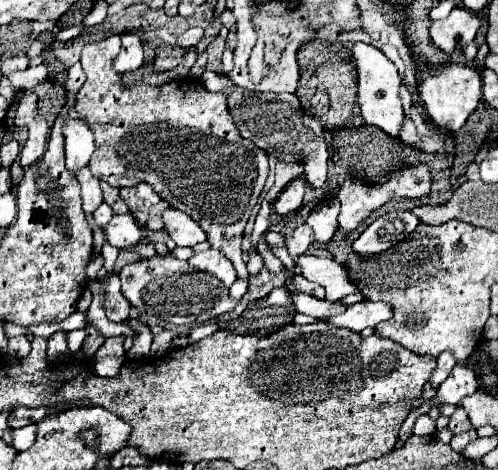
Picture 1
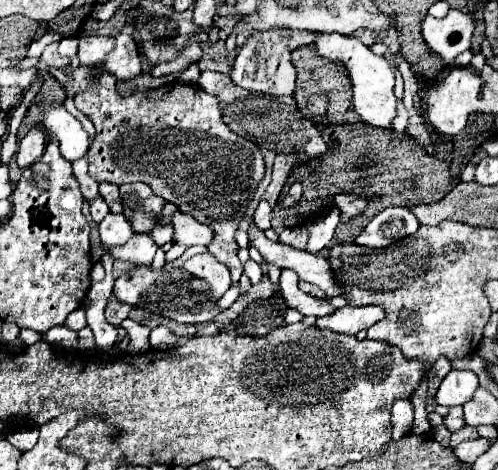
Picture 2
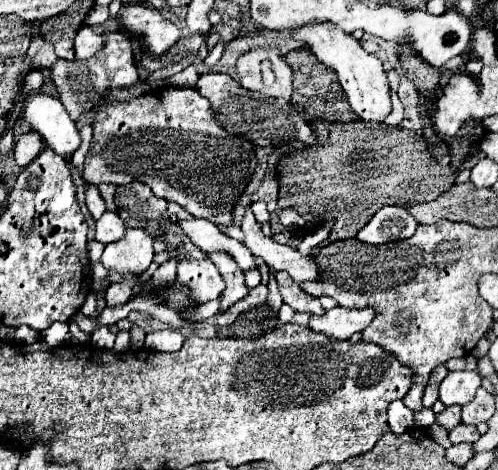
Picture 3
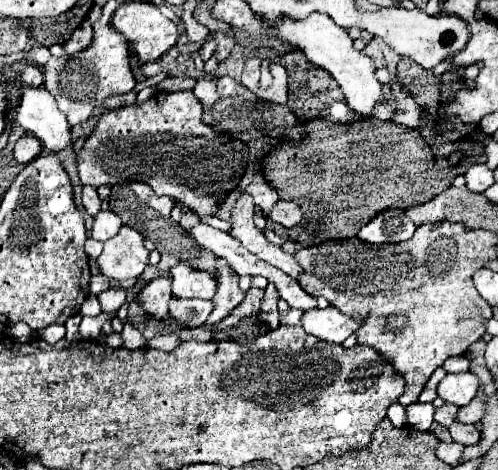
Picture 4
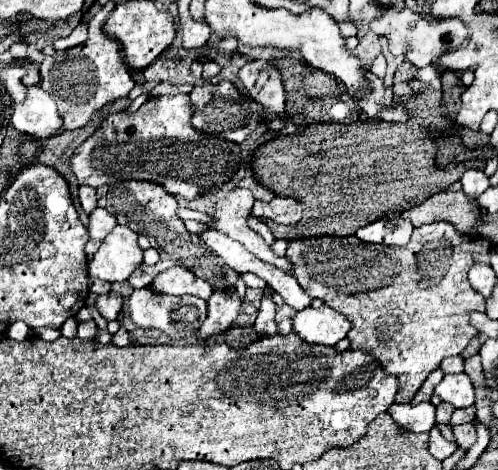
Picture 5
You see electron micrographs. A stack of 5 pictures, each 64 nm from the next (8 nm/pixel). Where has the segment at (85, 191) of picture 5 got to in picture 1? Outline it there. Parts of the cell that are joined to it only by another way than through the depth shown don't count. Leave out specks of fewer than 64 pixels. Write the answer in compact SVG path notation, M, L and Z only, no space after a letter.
M102 202L102 204L94 210L94 214L92 214L92 216L94 216L94 220L96 220L96 224L98 224L98 226L104 226L104 224L112 218L112 214L114 214L114 212L112 212L112 208L110 208L106 202Z

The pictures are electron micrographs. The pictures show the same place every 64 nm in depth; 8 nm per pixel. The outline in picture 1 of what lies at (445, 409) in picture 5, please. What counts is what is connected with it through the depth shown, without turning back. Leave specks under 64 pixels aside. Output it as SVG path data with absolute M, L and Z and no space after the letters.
M458 406L458 408L454 410L454 414L450 416L450 424L448 424L448 428L450 428L454 434L472 428L472 426L468 424L468 416L466 416L466 412L464 412L462 406Z

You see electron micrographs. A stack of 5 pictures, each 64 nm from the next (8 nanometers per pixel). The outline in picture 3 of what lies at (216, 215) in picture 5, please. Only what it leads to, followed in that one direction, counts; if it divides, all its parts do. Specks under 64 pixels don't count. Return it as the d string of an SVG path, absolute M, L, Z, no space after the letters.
M250 206L246 208L246 214L242 218L242 234L244 234L244 246L254 256L262 258L272 270L288 272L292 276L292 280L296 280L298 284L304 280L318 278L318 266L308 256L302 256L294 248L282 246L262 234L260 224L256 222Z

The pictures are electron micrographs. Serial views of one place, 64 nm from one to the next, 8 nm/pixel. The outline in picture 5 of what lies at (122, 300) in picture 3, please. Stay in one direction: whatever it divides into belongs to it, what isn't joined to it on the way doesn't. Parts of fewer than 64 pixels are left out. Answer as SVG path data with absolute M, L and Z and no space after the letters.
M116 292L102 294L102 296L98 296L98 302L96 302L98 312L106 320L116 320L118 318L118 312L120 312L120 306L122 306L122 296L116 294Z

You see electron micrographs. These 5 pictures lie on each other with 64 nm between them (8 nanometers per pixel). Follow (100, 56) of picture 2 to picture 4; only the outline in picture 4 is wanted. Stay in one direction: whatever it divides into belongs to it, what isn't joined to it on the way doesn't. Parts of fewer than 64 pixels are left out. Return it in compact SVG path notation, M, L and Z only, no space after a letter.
M82 22L82 24L74 30L74 34L70 36L70 40L62 42L62 48L64 48L69 55L76 56L80 50L88 48L90 38L92 38L92 26L90 26L88 22Z

